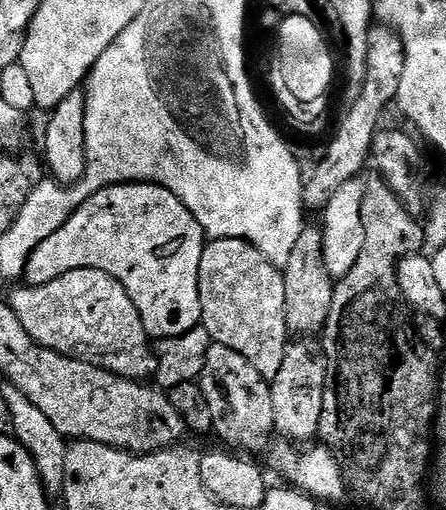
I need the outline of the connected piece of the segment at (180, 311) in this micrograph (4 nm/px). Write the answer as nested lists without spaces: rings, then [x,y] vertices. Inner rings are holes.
[[[117,183],[115,187],[103,187],[89,197],[66,221],[66,225],[58,229],[58,233],[46,237],[46,241],[42,241],[42,245],[30,253],[23,282],[27,286],[37,287],[74,269],[98,269],[114,277],[122,289],[126,289],[149,337],[156,341],[173,339],[201,326],[198,265],[202,265],[205,242],[202,225],[198,225],[194,213],[190,213],[190,209],[186,209],[186,205],[182,205],[174,193],[154,183]]]

